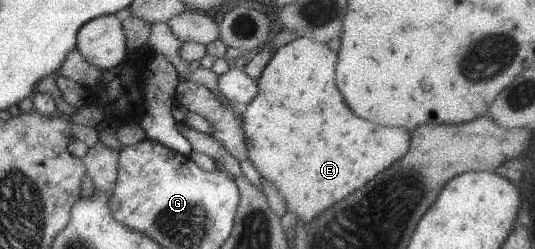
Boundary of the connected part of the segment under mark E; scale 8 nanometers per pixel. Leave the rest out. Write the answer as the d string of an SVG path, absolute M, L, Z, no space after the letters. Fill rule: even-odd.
M289 37L275 50L258 80L256 97L241 112L248 159L263 179L277 187L285 197L288 210L295 212L303 222L311 222L323 210L365 186L407 154L410 147L410 132L406 128L385 128L361 120L351 112L335 86L335 62L337 56L327 43L307 37Z

